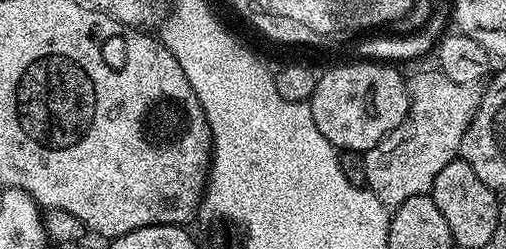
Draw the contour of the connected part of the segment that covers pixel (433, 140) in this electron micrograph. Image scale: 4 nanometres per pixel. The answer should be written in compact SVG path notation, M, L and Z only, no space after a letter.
M423 71L406 82L409 91L409 109L403 123L391 131L375 145L362 154L366 186L372 190L387 207L402 205L415 195L428 194L433 187L435 175L447 167L458 156L461 140L475 111L479 100L479 89L474 85L460 85L452 82L440 71Z

